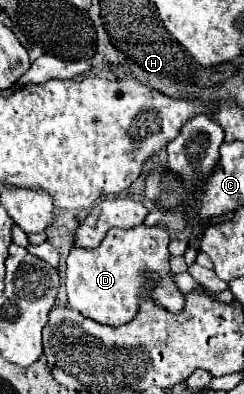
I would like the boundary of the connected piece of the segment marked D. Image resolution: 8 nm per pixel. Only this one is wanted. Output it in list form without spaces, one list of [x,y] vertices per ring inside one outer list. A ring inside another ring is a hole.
[[[138,225],[128,231],[110,229],[98,249],[72,247],[66,269],[68,305],[82,311],[82,315],[106,325],[122,325],[132,321],[138,313],[141,297],[146,296],[172,313],[181,311],[185,299],[174,279],[170,277],[168,243],[170,233],[166,229]],[[151,272],[157,273],[160,280],[153,291],[147,291],[145,274]]]

